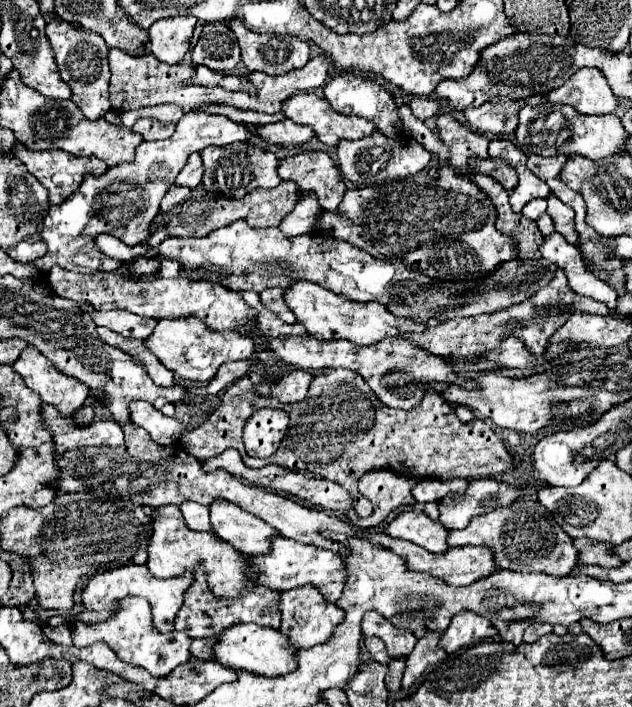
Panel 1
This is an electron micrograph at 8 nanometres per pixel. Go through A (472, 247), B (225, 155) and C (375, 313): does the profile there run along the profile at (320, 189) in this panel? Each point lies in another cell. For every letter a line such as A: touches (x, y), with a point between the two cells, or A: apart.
A: touches (342, 198)
B: touches (278, 171)
C: apart

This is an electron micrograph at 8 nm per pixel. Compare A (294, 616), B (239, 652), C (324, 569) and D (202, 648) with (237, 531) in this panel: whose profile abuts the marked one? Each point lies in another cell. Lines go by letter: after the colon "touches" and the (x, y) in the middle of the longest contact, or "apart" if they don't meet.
A: apart
B: apart
C: touches (239, 550)
D: apart

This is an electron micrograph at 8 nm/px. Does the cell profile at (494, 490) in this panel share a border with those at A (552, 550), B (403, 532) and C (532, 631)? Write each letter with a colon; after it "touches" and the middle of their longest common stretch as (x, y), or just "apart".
A: touches (482, 514)
B: touches (442, 524)
C: apart

